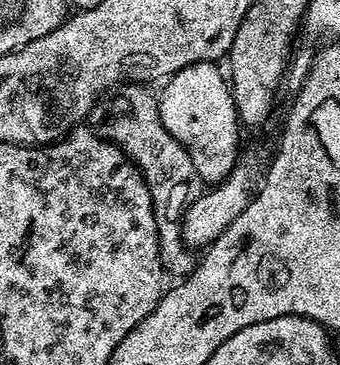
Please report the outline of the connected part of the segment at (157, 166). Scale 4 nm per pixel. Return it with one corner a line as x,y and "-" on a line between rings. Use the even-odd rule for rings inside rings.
126,85
126,87
114,100
110,107
118,111
106,123
105,138
111,143
127,152
139,171
142,172
142,180
148,185
150,196
154,202
154,216
158,222
158,244
162,254
162,266
174,277
185,277
194,272
196,266
195,252
187,248
182,242
182,232
179,224
182,221
182,212
190,208
190,203
196,201
202,195
204,184
200,173
196,173
196,165
192,165
192,157
164,129
164,121
160,121
160,109
158,108
158,95
150,92
146,85

